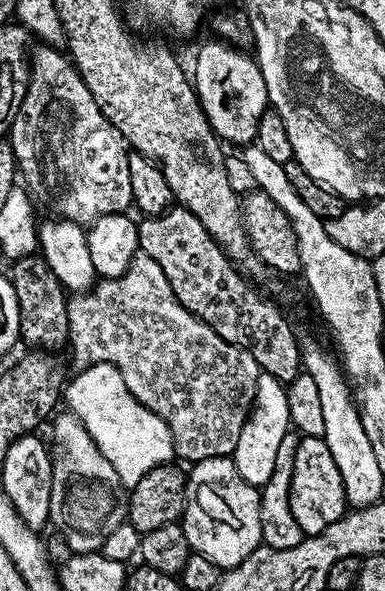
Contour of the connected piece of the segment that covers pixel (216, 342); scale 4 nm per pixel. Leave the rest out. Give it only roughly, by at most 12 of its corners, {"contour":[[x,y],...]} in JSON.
{"contour":[[137,254],[70,298],[119,369],[192,465],[232,456],[262,369]]}

